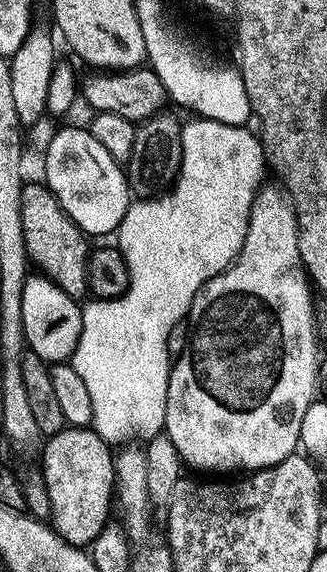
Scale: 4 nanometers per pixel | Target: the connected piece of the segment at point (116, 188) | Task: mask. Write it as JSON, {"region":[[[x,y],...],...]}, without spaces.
{"region":[[[89,128],[62,129],[46,149],[48,188],[68,211],[90,209],[94,201],[110,201],[111,226],[117,227],[132,204],[132,194],[123,166],[98,143]]]}

